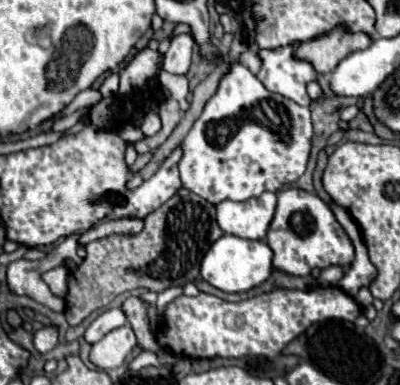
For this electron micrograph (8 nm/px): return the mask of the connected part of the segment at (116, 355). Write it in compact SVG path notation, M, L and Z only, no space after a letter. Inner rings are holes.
M128 325L118 327L118 329L110 331L104 339L100 339L98 343L92 345L90 361L100 369L120 367L130 359L136 345L138 345L138 341L136 341L132 327L128 327Z

